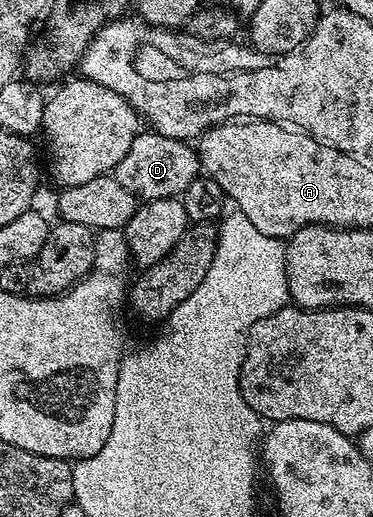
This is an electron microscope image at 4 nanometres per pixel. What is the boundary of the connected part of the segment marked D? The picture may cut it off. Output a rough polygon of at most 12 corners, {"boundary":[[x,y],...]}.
{"boundary":[[144,130],[114,175],[141,201],[183,197],[191,143]]}

